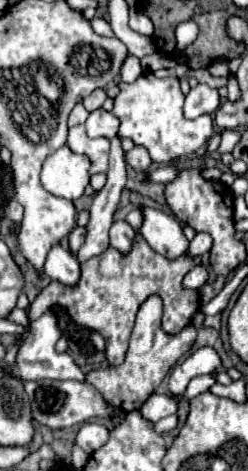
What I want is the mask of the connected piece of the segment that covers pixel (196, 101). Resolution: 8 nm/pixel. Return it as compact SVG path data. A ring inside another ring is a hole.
M196 85L186 95L184 103L184 117L196 119L200 115L212 115L220 107L220 95L216 89L210 89L208 85Z

